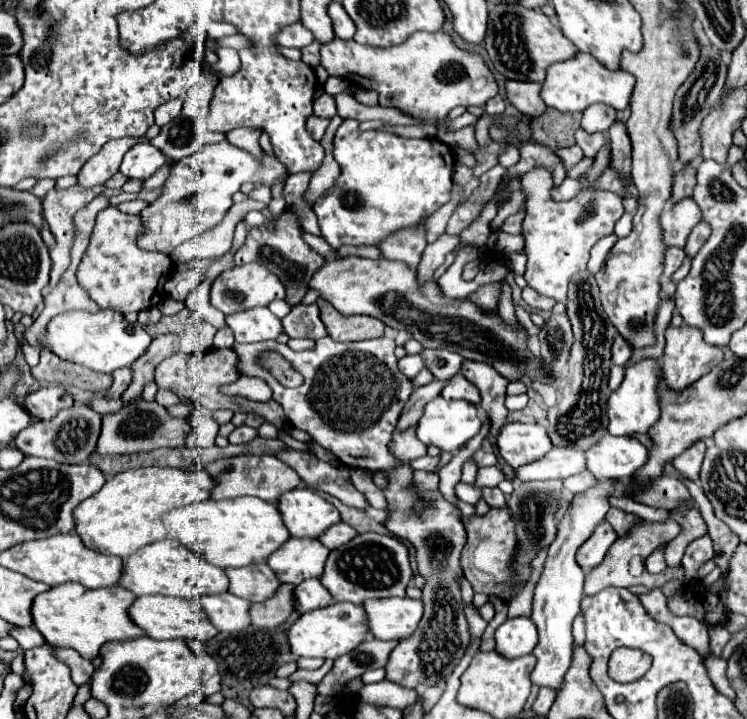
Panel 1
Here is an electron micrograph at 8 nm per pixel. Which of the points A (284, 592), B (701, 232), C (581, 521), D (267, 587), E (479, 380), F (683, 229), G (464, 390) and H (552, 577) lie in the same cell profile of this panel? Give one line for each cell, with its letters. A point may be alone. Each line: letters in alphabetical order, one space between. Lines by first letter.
A
B
C H
D
E
F
G

